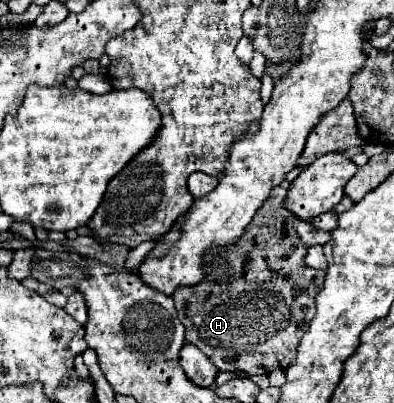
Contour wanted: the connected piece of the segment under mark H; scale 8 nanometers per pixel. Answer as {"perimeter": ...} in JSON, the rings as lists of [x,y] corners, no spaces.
{"perimeter":[[[284,185],[272,191],[272,197],[258,209],[246,233],[238,241],[238,247],[212,249],[204,257],[206,283],[196,285],[196,289],[180,287],[174,295],[178,319],[186,327],[186,343],[196,345],[218,367],[218,371],[244,371],[252,377],[268,375],[274,369],[286,369],[296,357],[296,347],[316,315],[314,299],[324,285],[326,273],[304,263],[308,249],[294,231],[294,215],[282,207],[284,195]]]}

